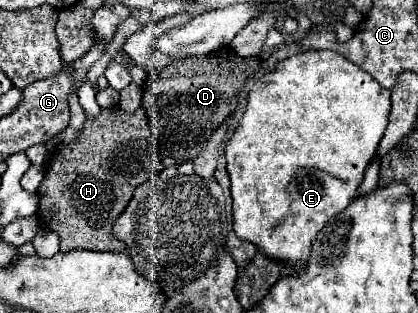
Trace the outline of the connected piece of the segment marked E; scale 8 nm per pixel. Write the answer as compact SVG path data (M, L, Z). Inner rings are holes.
M305 51L305 53L293 55L285 61L279 61L275 65L275 69L271 69L267 75L263 75L257 83L251 85L251 89L247 93L245 113L243 113L233 137L227 141L227 147L225 147L227 173L231 179L233 231L235 231L235 235L239 239L255 243L257 249L269 257L289 261L293 265L293 269L297 271L307 261L309 251L311 251L311 241L315 239L319 229L323 229L331 217L341 213L355 199L357 187L363 181L363 173L365 173L367 165L371 163L371 159L375 157L377 145L379 145L379 141L385 133L385 127L389 123L389 111L391 111L391 91L381 87L367 71L363 71L361 67L355 67L351 61L347 61L343 55L339 55L335 51Z

